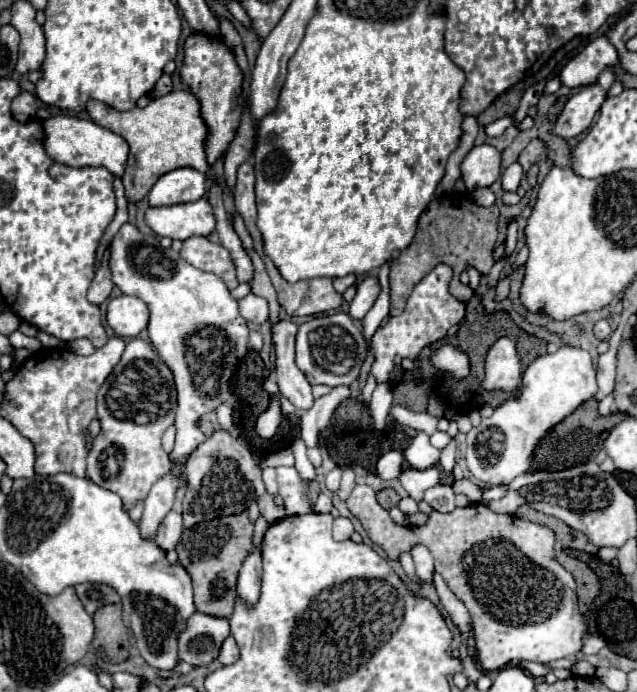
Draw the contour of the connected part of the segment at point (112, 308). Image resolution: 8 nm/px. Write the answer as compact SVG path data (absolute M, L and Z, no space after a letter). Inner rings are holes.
M119 295L107 305L107 325L123 339L137 337L149 323L149 309L139 297Z

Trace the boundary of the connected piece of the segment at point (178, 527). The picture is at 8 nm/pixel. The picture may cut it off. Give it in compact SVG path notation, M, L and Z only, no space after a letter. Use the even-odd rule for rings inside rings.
M169 511L167 517L163 519L159 531L157 531L157 537L155 537L155 543L161 551L171 551L175 549L177 541L181 539L181 531L183 531L183 523L181 523L181 513L175 513L175 511Z

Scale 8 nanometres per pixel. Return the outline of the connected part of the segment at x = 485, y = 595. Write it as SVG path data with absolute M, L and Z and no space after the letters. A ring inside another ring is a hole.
M357 485L353 489L351 497L347 499L347 509L361 521L369 539L379 545L393 561L399 561L401 553L409 553L415 545L425 545L431 551L439 575L447 587L465 603L473 617L477 635L477 659L485 671L499 671L501 667L523 659L549 663L577 655L581 651L583 637L587 635L587 623L577 609L577 593L571 573L555 561L553 533L547 527L531 521L521 521L515 515L493 513L483 503L457 507L451 513L433 511L429 515L429 523L423 527L399 527L375 501L375 491L367 485Z

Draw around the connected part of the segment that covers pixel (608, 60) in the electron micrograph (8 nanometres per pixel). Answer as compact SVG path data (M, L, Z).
M599 35L599 41L591 39L579 55L581 59L571 59L559 73L561 85L565 87L591 85L605 67L618 68L619 65L619 55L605 35Z

